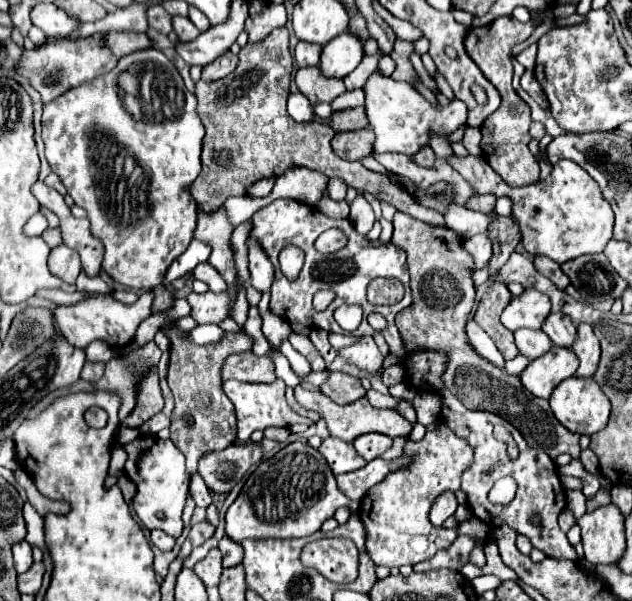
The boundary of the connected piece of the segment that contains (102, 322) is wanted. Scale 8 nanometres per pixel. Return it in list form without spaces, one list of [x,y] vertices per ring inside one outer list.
[[[149,291],[143,293],[133,305],[119,303],[119,301],[111,299],[109,295],[91,295],[91,299],[81,301],[77,305],[57,307],[55,321],[57,321],[57,327],[69,339],[69,343],[77,345],[79,349],[85,349],[95,339],[103,339],[123,351],[125,345],[133,341],[139,323],[151,315],[151,301],[153,301],[153,293],[149,293]]]

